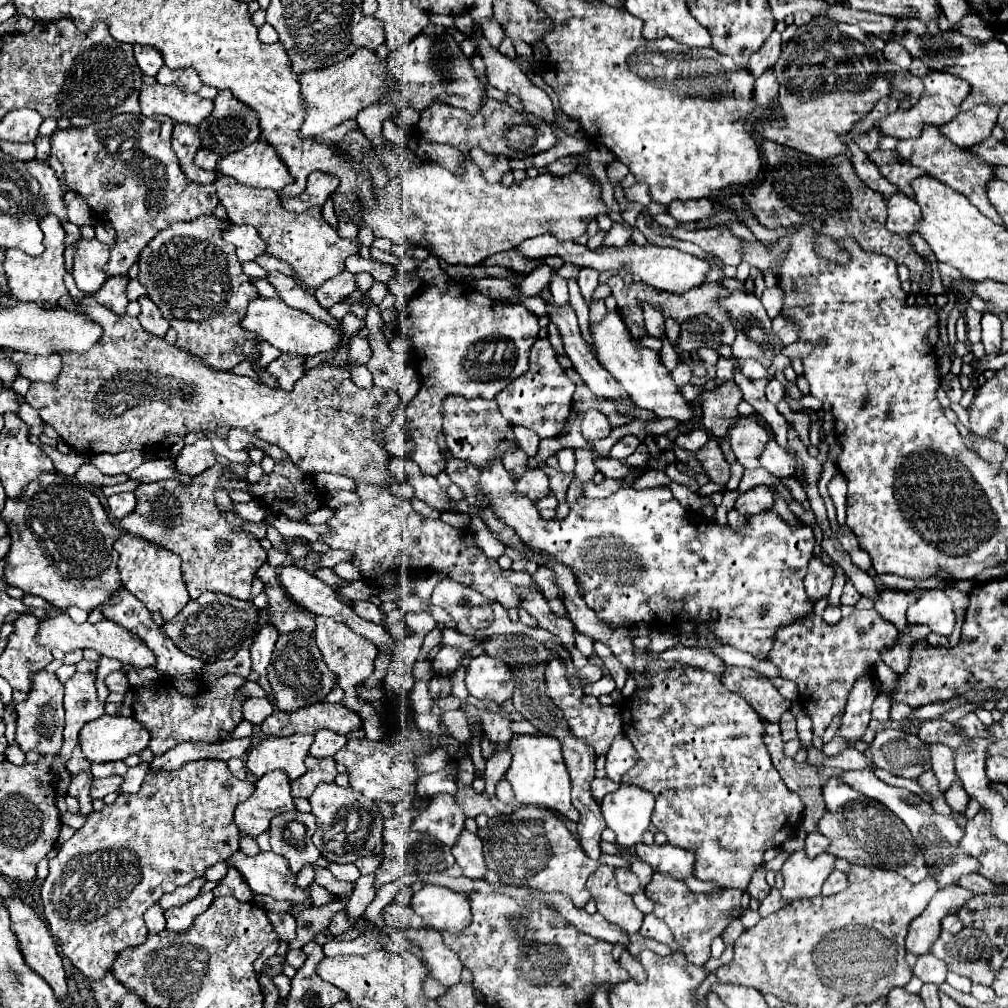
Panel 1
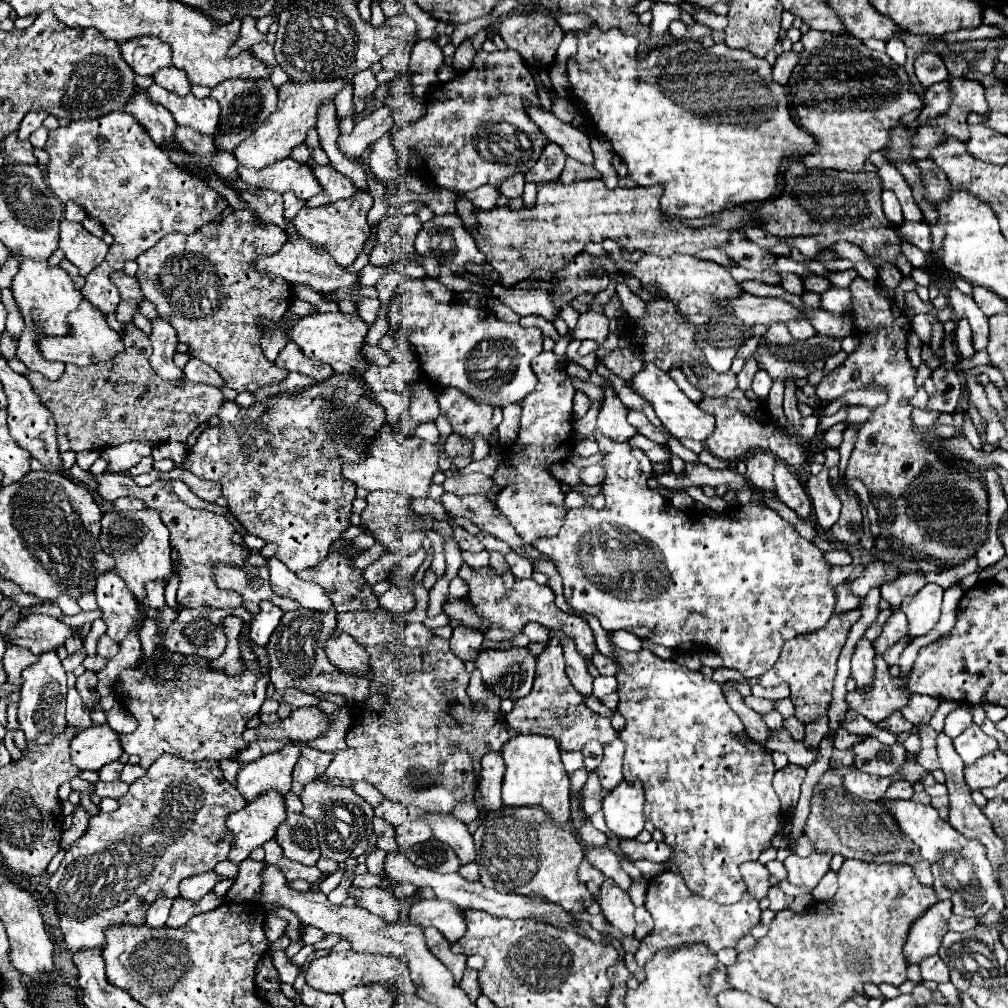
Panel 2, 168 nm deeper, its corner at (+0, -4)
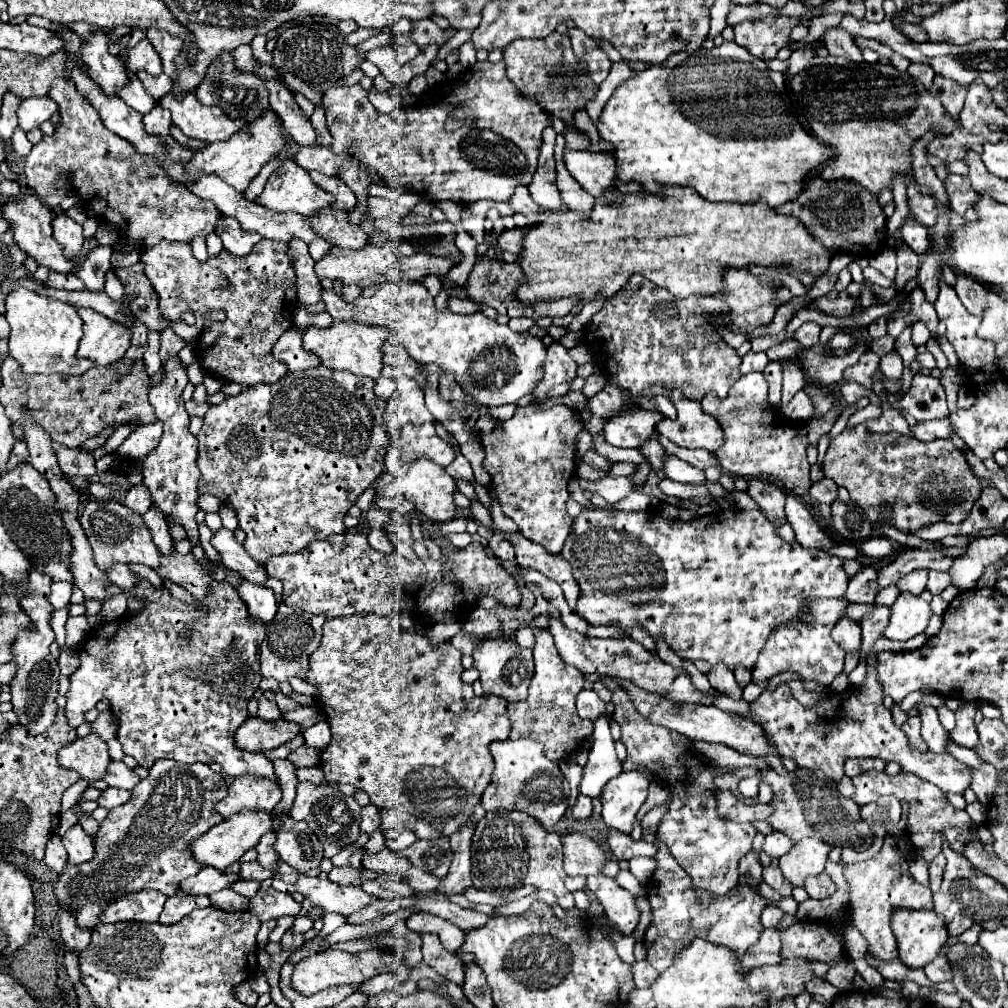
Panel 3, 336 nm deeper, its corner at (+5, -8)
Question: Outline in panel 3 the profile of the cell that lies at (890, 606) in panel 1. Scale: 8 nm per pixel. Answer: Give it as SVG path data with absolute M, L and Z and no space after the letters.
M916 569L916 571L908 573L908 575L904 575L902 579L898 579L896 587L898 587L902 593L908 591L908 593L918 595L918 593L922 593L922 591L926 589L926 575L928 575L926 569Z

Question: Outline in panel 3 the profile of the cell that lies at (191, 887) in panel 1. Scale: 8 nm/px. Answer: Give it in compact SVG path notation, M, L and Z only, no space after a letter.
M204 867L198 875L188 877L184 883L180 883L180 889L188 891L190 895L212 895L224 887L230 887L230 883L238 879L238 875L228 875L214 867Z

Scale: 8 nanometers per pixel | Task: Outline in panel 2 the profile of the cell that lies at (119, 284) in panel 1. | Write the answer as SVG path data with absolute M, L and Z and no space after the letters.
M117 271L113 273L113 283L117 285L119 293L121 293L121 303L117 307L117 321L121 321L123 325L133 323L133 315L139 313L139 297L141 301L145 301L137 277L129 277L125 275L125 271Z

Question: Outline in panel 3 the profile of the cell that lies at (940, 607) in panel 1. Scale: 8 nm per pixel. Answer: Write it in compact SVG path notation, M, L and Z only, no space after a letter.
M900 593L892 605L890 623L884 631L884 637L894 641L908 641L918 633L924 633L932 617L932 607L926 599L912 593Z

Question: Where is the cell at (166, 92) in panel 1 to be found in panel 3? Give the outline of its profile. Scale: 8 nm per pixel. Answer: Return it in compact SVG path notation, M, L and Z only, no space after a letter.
M170 93L164 95L158 105L172 113L172 123L180 127L184 135L206 143L230 139L230 135L238 133L246 125L242 119L228 119L220 107L202 105L194 95L182 95L182 99L176 99L176 95Z

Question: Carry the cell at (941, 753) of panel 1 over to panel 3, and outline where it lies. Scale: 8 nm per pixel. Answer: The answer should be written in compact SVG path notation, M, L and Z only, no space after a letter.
M910 717L904 725L902 725L906 737L908 737L908 743L912 743L912 747L916 747L918 751L928 751L924 739L920 737L920 717Z

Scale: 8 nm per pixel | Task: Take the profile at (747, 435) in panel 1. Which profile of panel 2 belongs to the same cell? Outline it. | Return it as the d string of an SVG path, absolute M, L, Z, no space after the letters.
M757 453L747 459L747 479L749 483L767 493L775 493L775 483L773 483L773 467L775 467L775 457Z

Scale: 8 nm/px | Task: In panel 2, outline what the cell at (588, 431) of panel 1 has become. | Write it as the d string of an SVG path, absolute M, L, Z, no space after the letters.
M603 387L605 389L605 403L599 411L599 417L597 417L597 427L601 429L603 435L611 437L613 441L629 441L637 429L627 421L627 413L629 413L629 407L625 407L619 397L613 395L611 387Z

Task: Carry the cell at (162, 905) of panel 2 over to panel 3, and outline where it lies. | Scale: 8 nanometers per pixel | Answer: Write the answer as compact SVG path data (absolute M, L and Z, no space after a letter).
M140 891L134 895L124 895L120 901L108 905L102 915L102 923L118 923L118 921L158 921L166 897L158 891Z

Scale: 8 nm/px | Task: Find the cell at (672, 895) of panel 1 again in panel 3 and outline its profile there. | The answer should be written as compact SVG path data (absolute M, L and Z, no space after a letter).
M644 833L646 841L658 845L656 863L658 865L670 865L666 869L658 867L652 877L646 883L648 889L648 901L652 905L652 925L648 927L644 935L644 947L646 947L646 961L658 971L666 971L672 965L672 957L686 947L694 937L708 939L710 943L724 945L736 955L744 955L750 945L754 945L764 931L760 925L760 913L766 907L766 899L760 897L756 891L752 891L748 885L740 883L736 891L730 891L724 897L708 895L706 891L696 891L690 887L688 875L678 867L676 859L668 855L666 847L662 847L654 835Z

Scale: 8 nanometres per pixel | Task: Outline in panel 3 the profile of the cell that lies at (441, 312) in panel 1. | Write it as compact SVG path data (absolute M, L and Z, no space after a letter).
M418 281L366 287L356 299L354 307L344 303L334 291L322 291L322 301L334 319L360 321L390 329L396 335L396 341L406 347L408 355L416 363L422 367L436 365L440 373L452 373L464 393L472 395L480 405L498 407L516 403L540 381L546 347L538 337L510 331L508 325L498 325L494 319L488 319L482 313L460 315L440 311L434 305L432 295Z

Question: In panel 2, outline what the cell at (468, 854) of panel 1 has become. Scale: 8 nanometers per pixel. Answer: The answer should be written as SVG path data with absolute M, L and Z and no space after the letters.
M423 813L421 819L429 823L433 837L437 837L439 841L453 847L453 851L457 853L461 863L471 863L475 859L473 837L467 831L465 823L461 823L449 815L433 815L433 813Z

